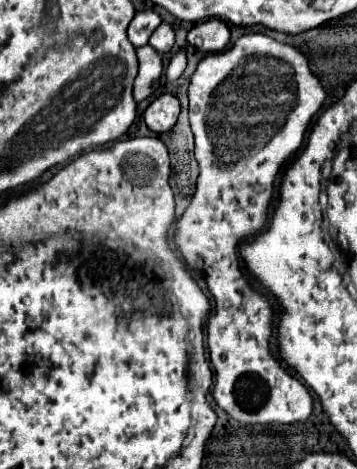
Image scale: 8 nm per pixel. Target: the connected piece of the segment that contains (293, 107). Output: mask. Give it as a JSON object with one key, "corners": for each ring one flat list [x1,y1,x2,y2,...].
{"corners":[[248,33,242,35,230,49,210,53,198,63,198,69,190,79,188,97,190,125,196,141,194,157,198,161,200,175,190,205,176,221,174,243,186,265,202,265,200,273,204,273,202,277,216,303,214,313,208,317,206,333,210,363,216,371,212,397,220,409,244,425,306,421,312,413,310,391,298,377,292,377,290,369,284,367,284,363,278,361,268,349,272,333,272,307,264,295,248,285,238,261,238,243,264,227,266,209,274,191,274,179,282,165,288,163,300,149,304,133,312,117,320,111,326,93,300,51,274,41,264,33]]}

